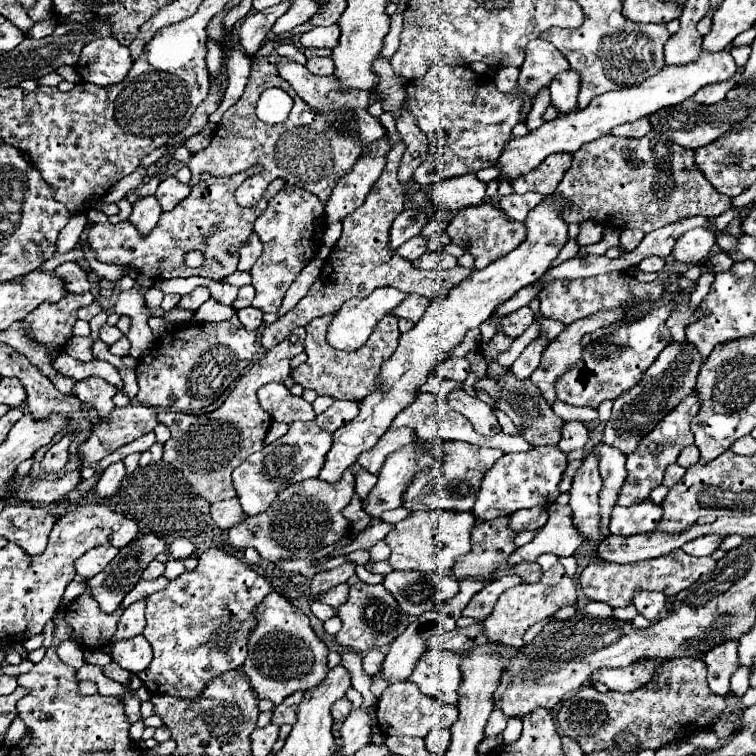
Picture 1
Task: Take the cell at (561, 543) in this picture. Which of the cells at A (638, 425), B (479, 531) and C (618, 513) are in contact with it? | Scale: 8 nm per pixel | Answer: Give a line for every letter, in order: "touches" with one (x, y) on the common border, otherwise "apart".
A: apart
B: touches (518, 562)
C: apart

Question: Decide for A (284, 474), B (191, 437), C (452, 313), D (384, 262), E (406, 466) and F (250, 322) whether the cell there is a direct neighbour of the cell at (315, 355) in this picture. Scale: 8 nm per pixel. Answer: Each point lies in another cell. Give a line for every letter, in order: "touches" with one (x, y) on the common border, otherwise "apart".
A: apart
B: touches (305, 338)
C: touches (380, 369)
D: touches (319, 317)
E: apart
F: apart

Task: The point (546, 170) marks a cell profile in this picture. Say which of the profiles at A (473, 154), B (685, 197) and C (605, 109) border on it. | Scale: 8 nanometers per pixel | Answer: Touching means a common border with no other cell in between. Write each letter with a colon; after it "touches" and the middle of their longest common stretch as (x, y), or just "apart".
A: apart
B: touches (564, 172)
C: touches (542, 162)

